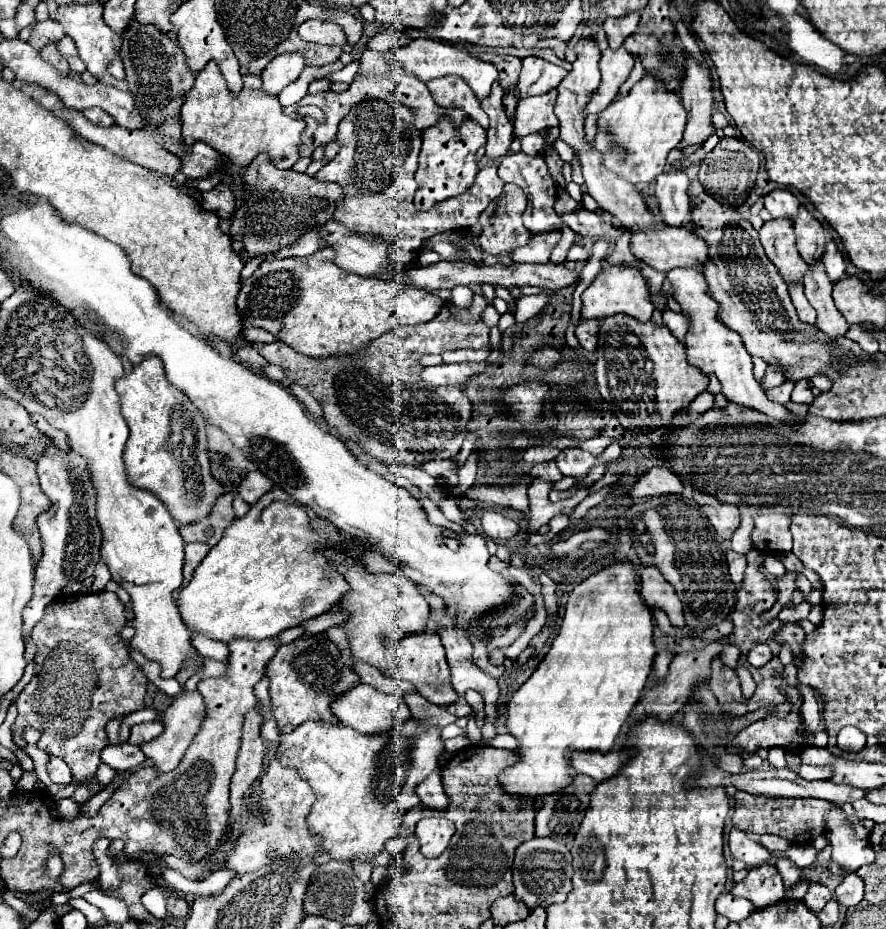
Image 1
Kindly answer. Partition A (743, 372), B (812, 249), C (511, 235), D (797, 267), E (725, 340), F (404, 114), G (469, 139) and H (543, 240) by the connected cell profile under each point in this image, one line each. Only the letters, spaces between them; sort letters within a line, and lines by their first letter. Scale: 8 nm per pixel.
A E
B
C
D
F
G
H

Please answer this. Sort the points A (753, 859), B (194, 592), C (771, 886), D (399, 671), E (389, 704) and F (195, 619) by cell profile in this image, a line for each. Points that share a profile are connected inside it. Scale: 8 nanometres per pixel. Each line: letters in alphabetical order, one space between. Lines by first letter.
A
B F
C
D
E

